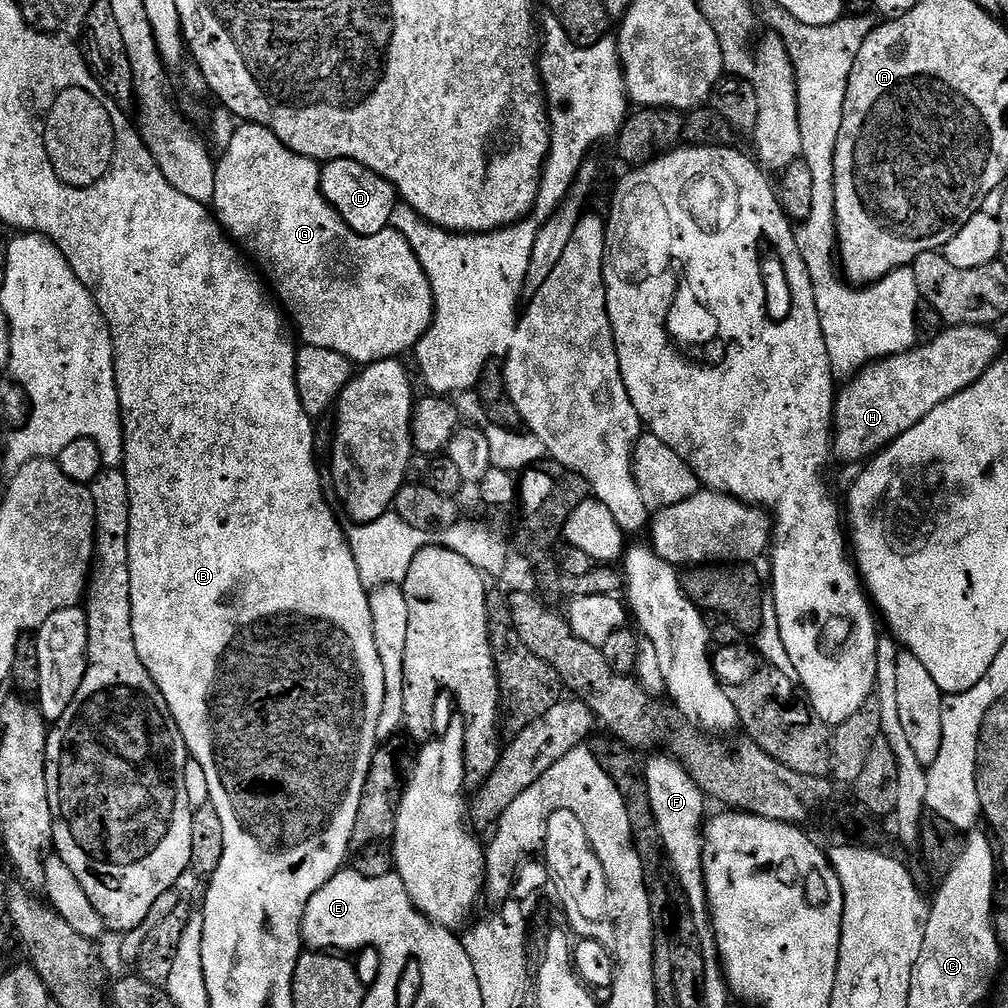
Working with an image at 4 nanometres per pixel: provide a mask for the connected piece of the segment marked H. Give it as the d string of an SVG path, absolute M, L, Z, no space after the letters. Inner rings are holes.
M957 324L948 326L933 338L929 344L921 343L908 352L897 356L887 356L884 360L875 360L865 368L860 369L855 376L847 381L848 384L836 393L836 408L832 411L832 451L835 459L840 460L864 460L877 455L888 447L906 430L910 430L934 406L954 398L962 390L969 388L989 366L994 363L1001 354L1001 337L988 326L970 326L969 324Z

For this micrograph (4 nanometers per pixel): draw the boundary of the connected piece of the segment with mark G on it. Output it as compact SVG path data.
M241 123L236 128L236 133L230 141L229 148L222 152L214 168L216 181L212 184L212 200L210 199L214 215L219 220L220 226L225 233L259 265L262 272L262 267L264 267L265 273L263 272L263 275L266 277L267 283L274 289L275 295L278 297L279 303L286 309L291 323L293 325L296 323L300 327L301 337L299 336L299 339L301 341L304 339L303 343L307 347L334 350L345 356L347 360L352 361L353 365L356 366L367 366L376 360L391 360L403 357L403 352L411 353L415 349L416 343L426 335L428 327L432 325L432 313L436 311L436 303L432 297L430 282L426 278L426 274L422 270L410 242L406 240L402 233L395 232L389 226L373 236L363 236L354 230L350 230L350 226L346 226L346 222L329 206L324 195L320 193L320 169L321 165L317 161L308 160L306 157L291 151L268 128L262 127L261 124Z

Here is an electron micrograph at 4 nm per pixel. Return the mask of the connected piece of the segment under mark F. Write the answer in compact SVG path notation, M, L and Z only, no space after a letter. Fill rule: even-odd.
M675 755L656 756L647 761L648 793L654 818L658 822L660 841L664 844L667 863L676 871L676 880L688 899L687 907L698 918L698 926L707 929L710 924L708 890L705 884L704 869L704 791L696 785L687 768Z

